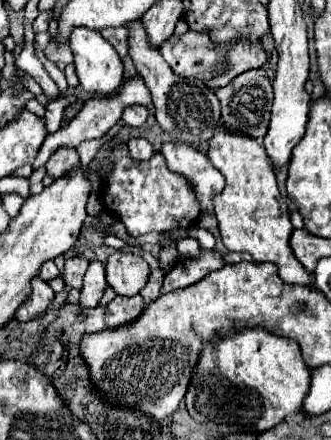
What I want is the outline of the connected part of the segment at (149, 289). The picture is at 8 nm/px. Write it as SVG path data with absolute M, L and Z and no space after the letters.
M156 269L156 271L152 271L152 273L150 273L146 287L140 291L140 295L144 297L144 301L146 301L146 303L150 303L150 301L158 299L162 279L164 279L164 271L162 271L162 269Z

